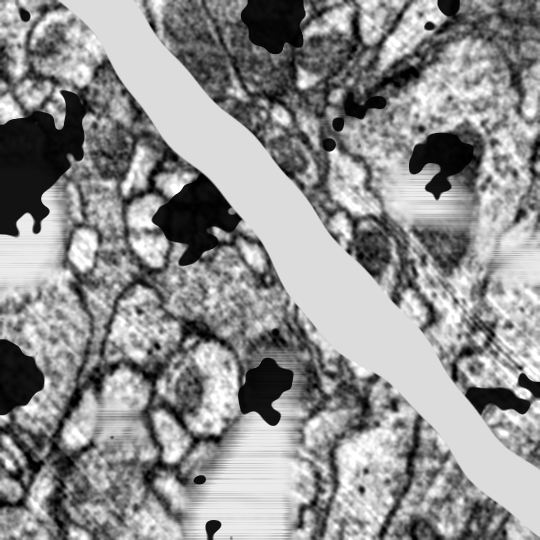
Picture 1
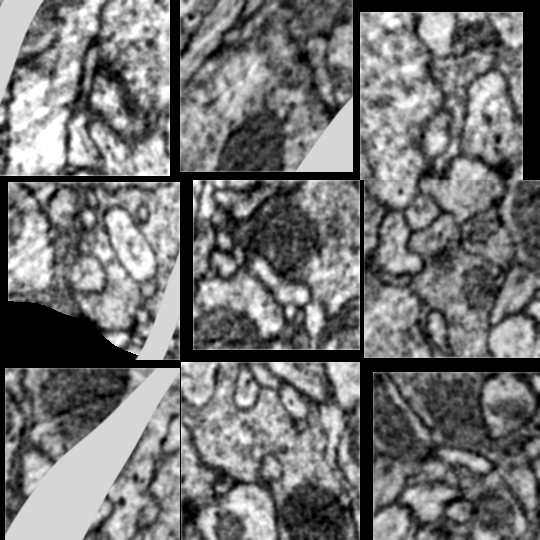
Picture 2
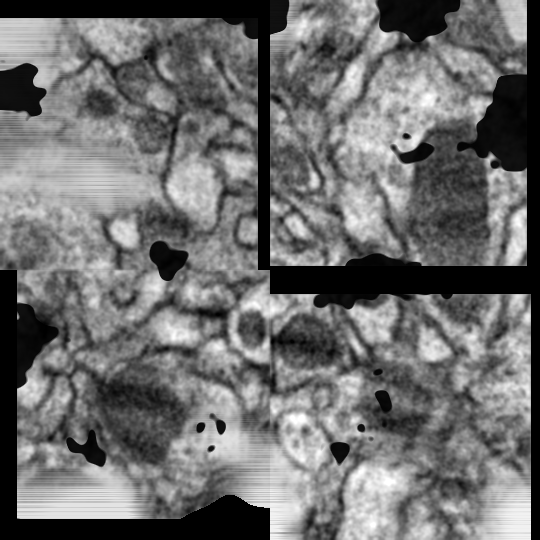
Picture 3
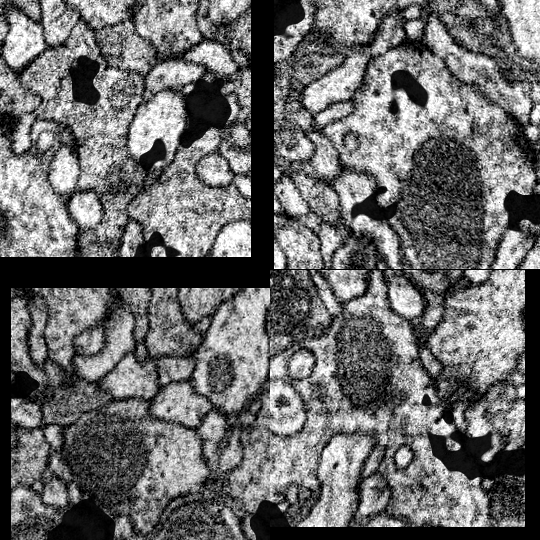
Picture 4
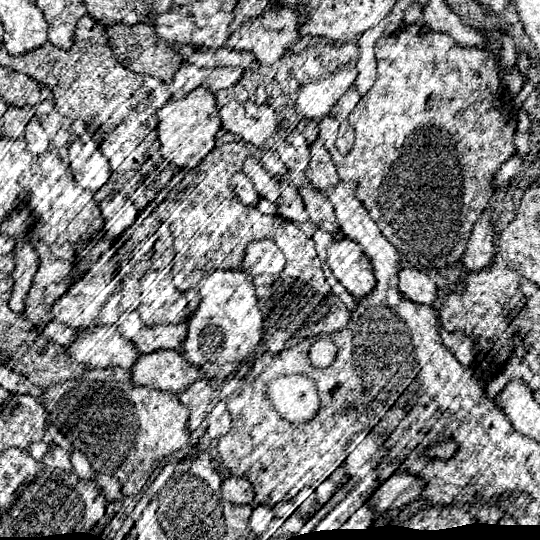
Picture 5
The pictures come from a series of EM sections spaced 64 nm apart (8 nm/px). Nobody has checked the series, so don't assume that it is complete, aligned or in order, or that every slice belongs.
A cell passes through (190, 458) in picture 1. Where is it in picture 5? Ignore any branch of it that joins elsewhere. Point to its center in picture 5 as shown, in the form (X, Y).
(197, 399)

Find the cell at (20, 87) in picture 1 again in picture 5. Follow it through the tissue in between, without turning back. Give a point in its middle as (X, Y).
(62, 8)

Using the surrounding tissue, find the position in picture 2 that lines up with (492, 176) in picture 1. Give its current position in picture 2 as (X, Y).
(296, 150)

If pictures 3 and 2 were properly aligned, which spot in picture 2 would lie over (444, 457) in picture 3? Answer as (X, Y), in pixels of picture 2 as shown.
(84, 85)

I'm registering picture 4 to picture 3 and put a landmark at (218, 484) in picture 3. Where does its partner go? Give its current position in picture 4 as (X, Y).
(177, 520)

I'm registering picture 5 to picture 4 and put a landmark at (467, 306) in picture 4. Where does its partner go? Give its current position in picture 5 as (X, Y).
(473, 286)

